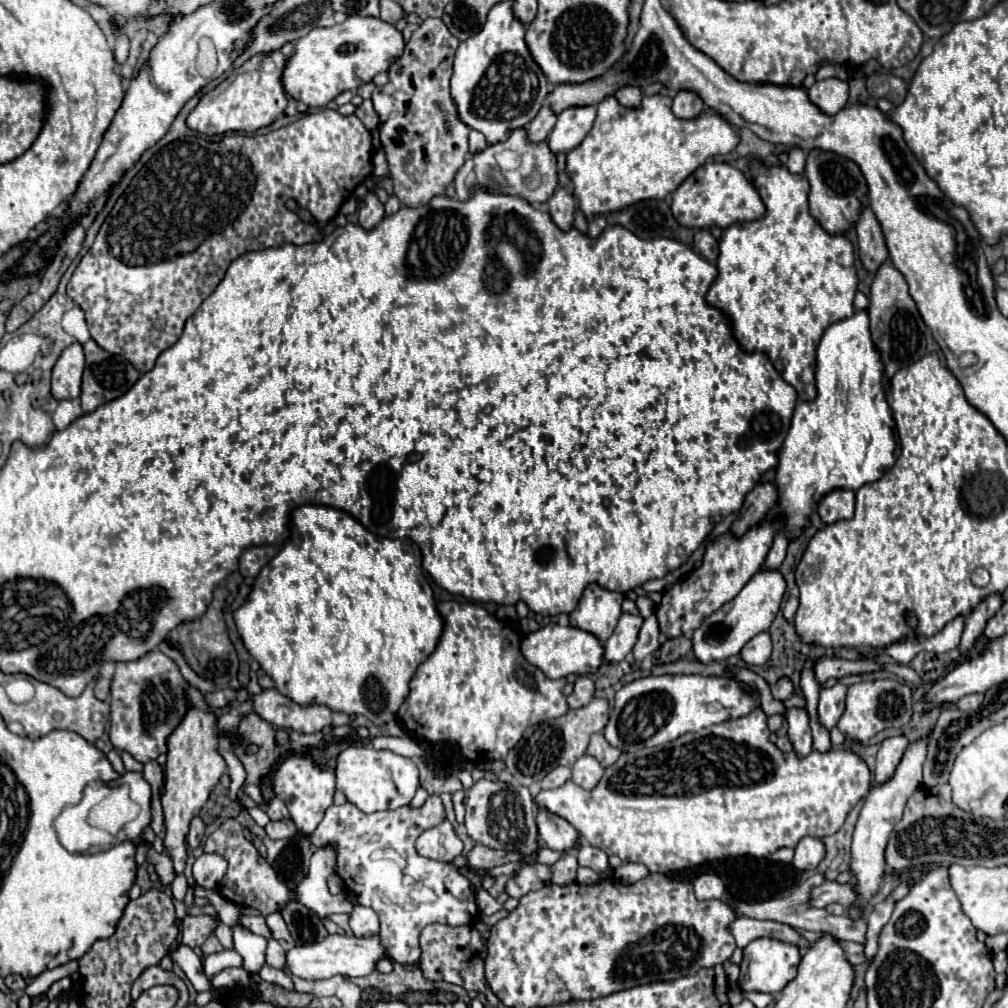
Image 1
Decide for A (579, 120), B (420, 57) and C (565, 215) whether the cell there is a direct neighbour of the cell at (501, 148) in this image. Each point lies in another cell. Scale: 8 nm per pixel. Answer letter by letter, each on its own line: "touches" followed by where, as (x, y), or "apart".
A: touches (550, 147)
B: touches (460, 167)
C: touches (551, 195)

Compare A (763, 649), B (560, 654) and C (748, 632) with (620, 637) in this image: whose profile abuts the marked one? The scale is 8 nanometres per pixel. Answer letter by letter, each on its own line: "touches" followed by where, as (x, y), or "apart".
A: apart
B: touches (604, 652)
C: apart

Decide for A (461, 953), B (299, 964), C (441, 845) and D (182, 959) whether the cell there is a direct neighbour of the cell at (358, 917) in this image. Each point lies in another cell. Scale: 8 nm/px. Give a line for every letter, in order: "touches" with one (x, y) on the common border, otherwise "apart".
A: apart
B: touches (364, 935)
C: apart
D: apart

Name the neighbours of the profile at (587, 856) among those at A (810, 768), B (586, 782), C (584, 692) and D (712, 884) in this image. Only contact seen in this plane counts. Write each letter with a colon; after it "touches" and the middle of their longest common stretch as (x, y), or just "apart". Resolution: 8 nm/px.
A: touches (598, 847)
B: apart
C: apart
D: apart

